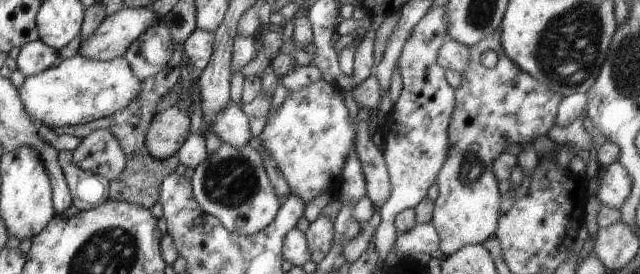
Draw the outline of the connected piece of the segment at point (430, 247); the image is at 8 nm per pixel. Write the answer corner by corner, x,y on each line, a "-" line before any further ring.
432,222
417,223
409,232
398,235
395,247
403,258
426,258
439,252
439,234

